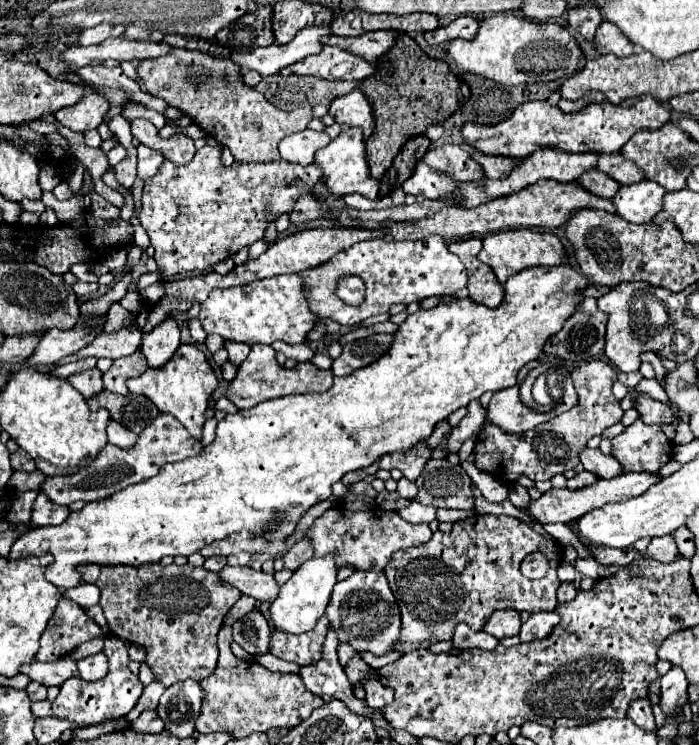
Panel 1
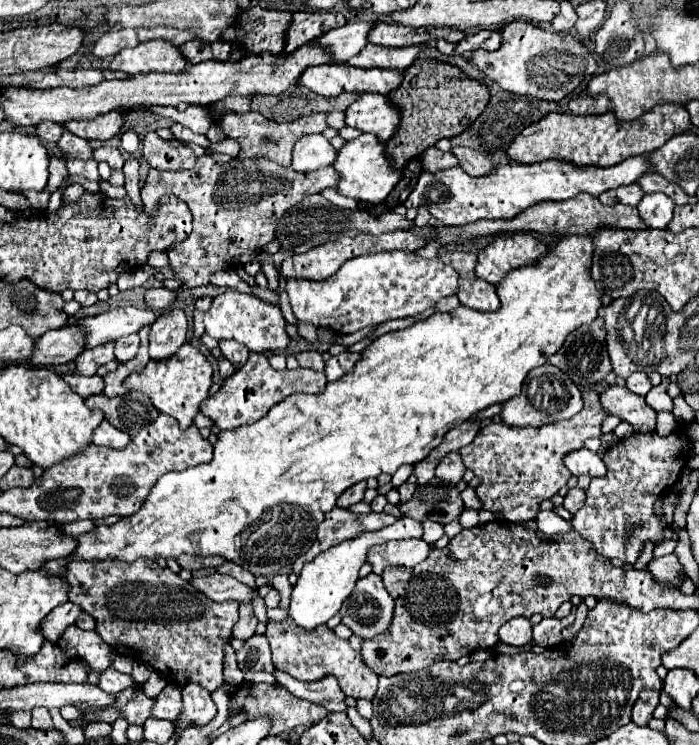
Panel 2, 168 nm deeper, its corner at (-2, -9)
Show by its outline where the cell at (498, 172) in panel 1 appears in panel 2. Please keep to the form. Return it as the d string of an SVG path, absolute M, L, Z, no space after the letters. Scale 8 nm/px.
M452 147L452 153L458 157L460 167L468 175L472 175L472 177L486 175L486 171L492 171L494 169L490 165L490 161L482 153L478 153L478 151L472 151L472 149L466 149L466 147Z

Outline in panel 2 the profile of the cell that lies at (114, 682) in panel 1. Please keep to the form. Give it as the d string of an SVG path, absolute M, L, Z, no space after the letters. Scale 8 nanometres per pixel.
M130 687L130 691L118 693L118 703L114 703L114 707L120 709L122 717L128 719L128 723L132 723L132 725L144 725L144 721L150 717L152 705L154 705L154 699L146 697L144 693L136 693L136 697L134 697L132 687Z

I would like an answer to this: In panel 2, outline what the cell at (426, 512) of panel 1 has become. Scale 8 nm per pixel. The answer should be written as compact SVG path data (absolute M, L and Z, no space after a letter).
M402 517L402 519L398 519L398 523L394 523L390 527L382 527L380 531L372 531L372 533L364 531L350 541L342 541L342 543L322 551L318 557L314 557L310 563L306 563L298 575L298 581L292 589L290 617L302 629L314 629L318 625L324 625L330 617L334 617L340 611L344 599L352 593L352 589L358 581L358 571L366 563L366 553L370 551L370 547L382 545L392 539L414 539L420 535L422 535L422 525L416 519Z

